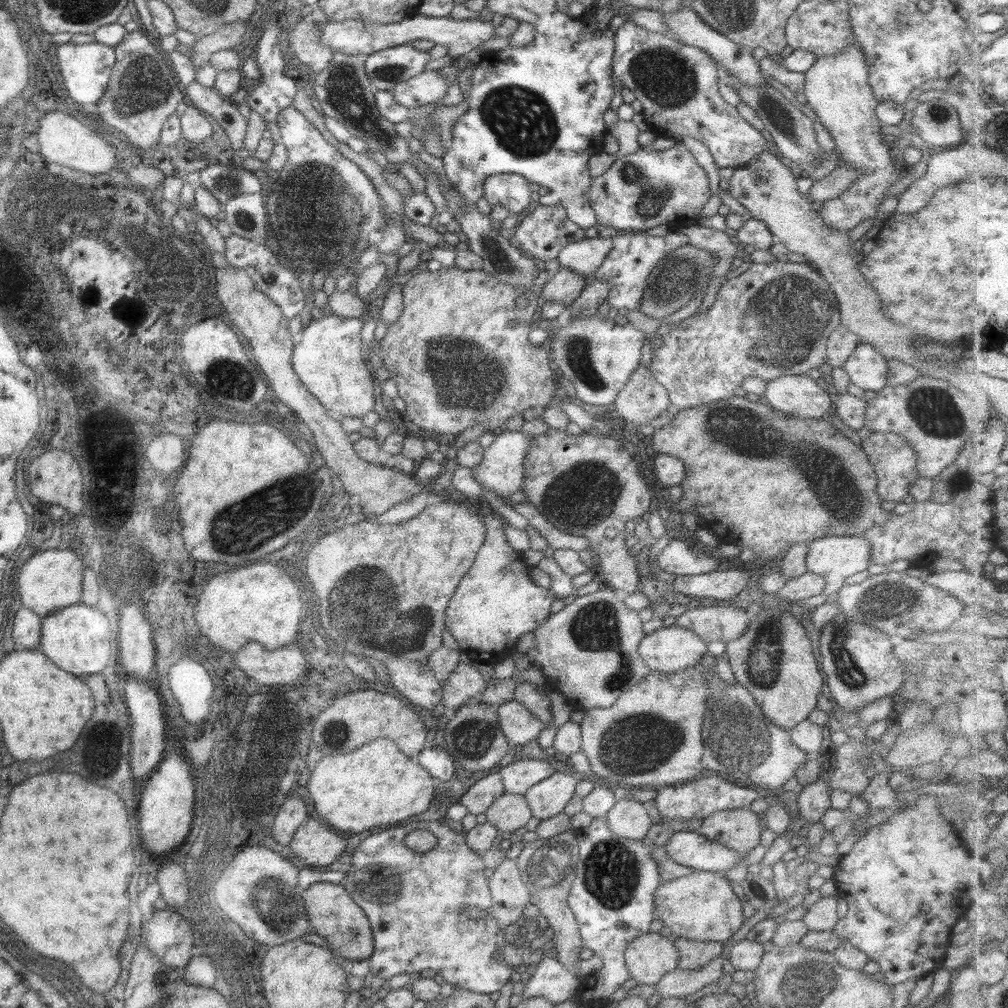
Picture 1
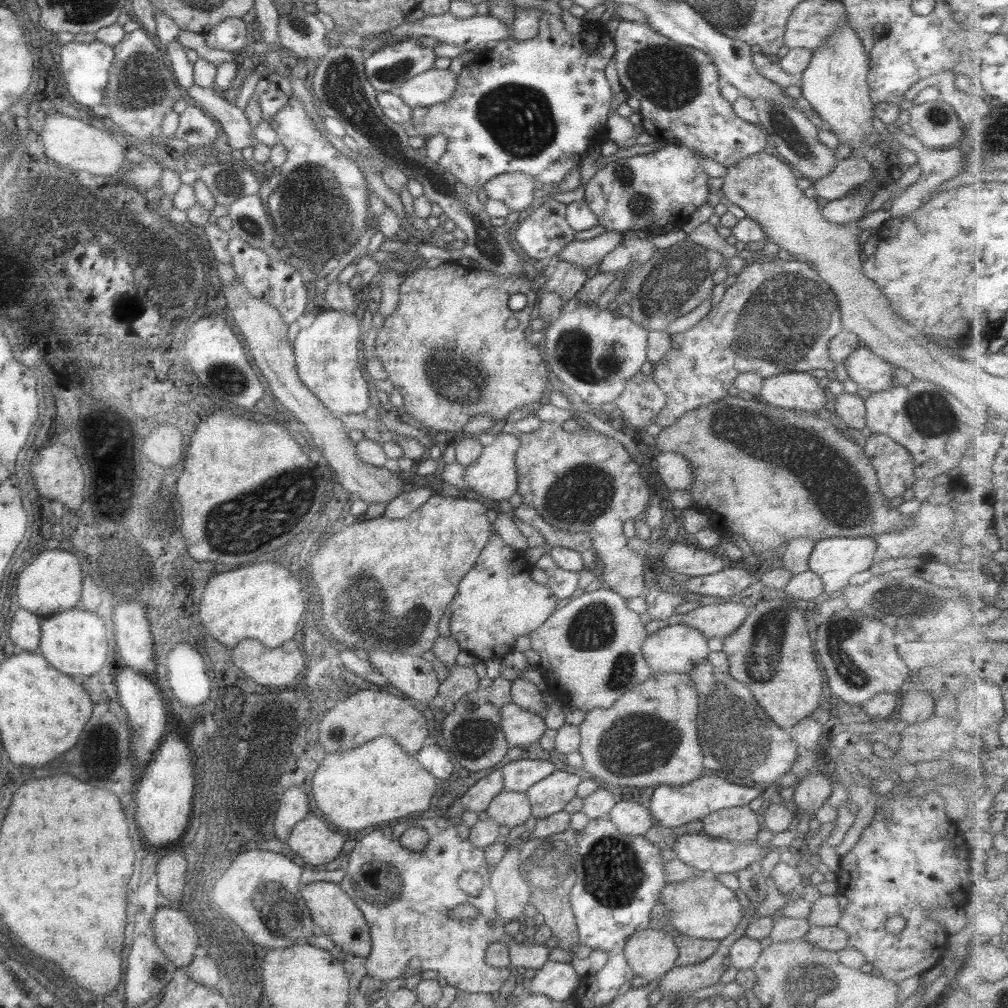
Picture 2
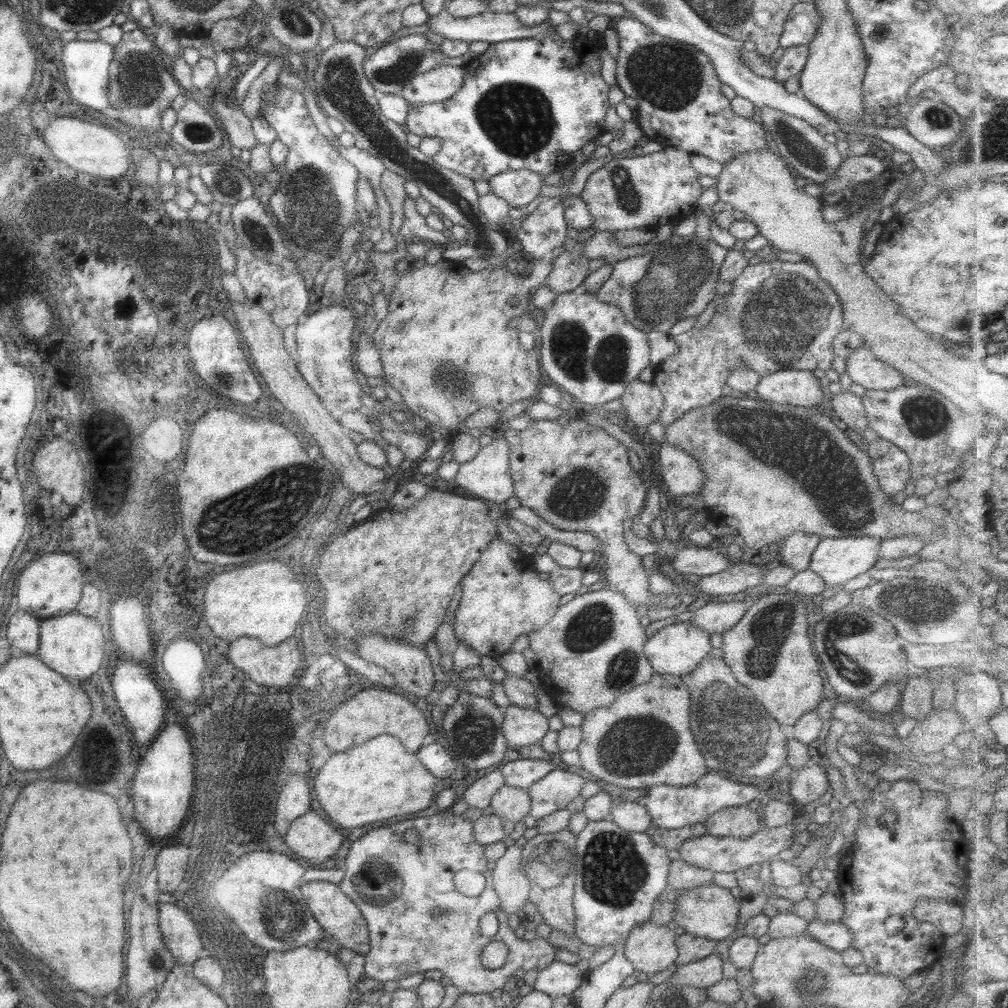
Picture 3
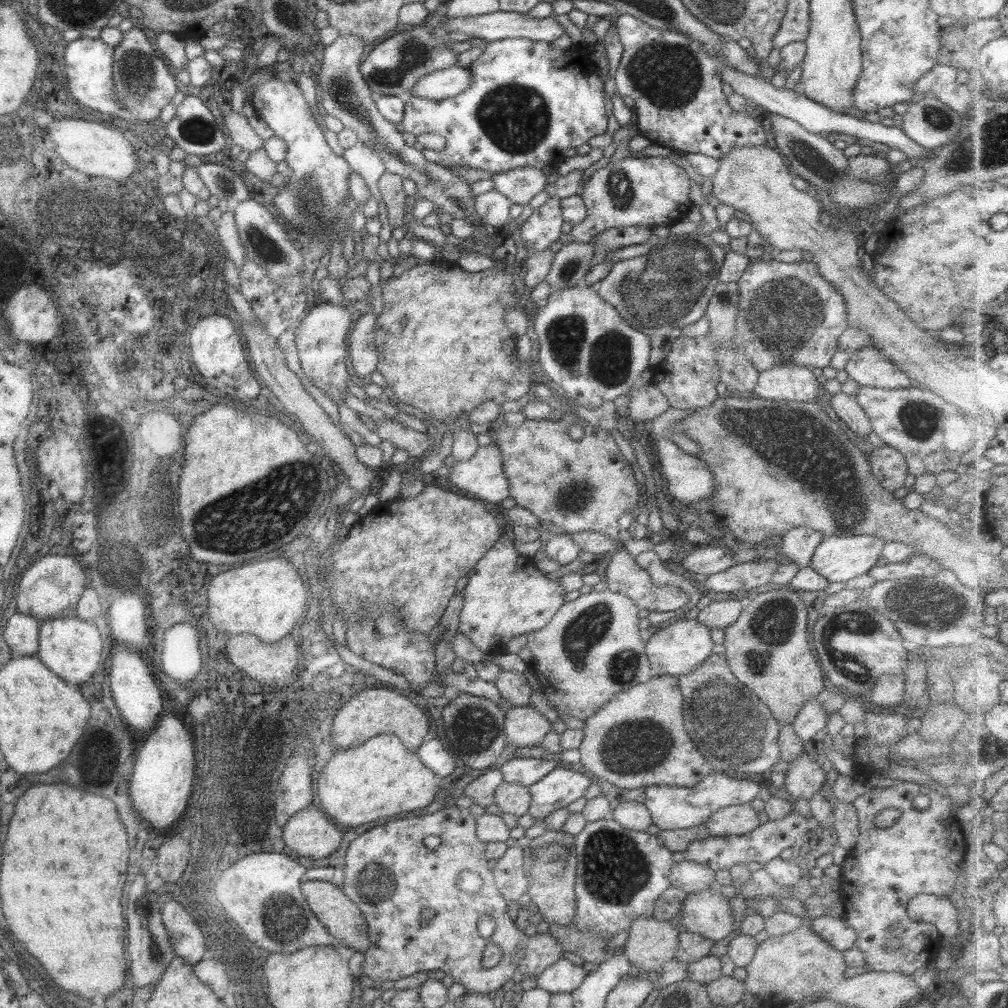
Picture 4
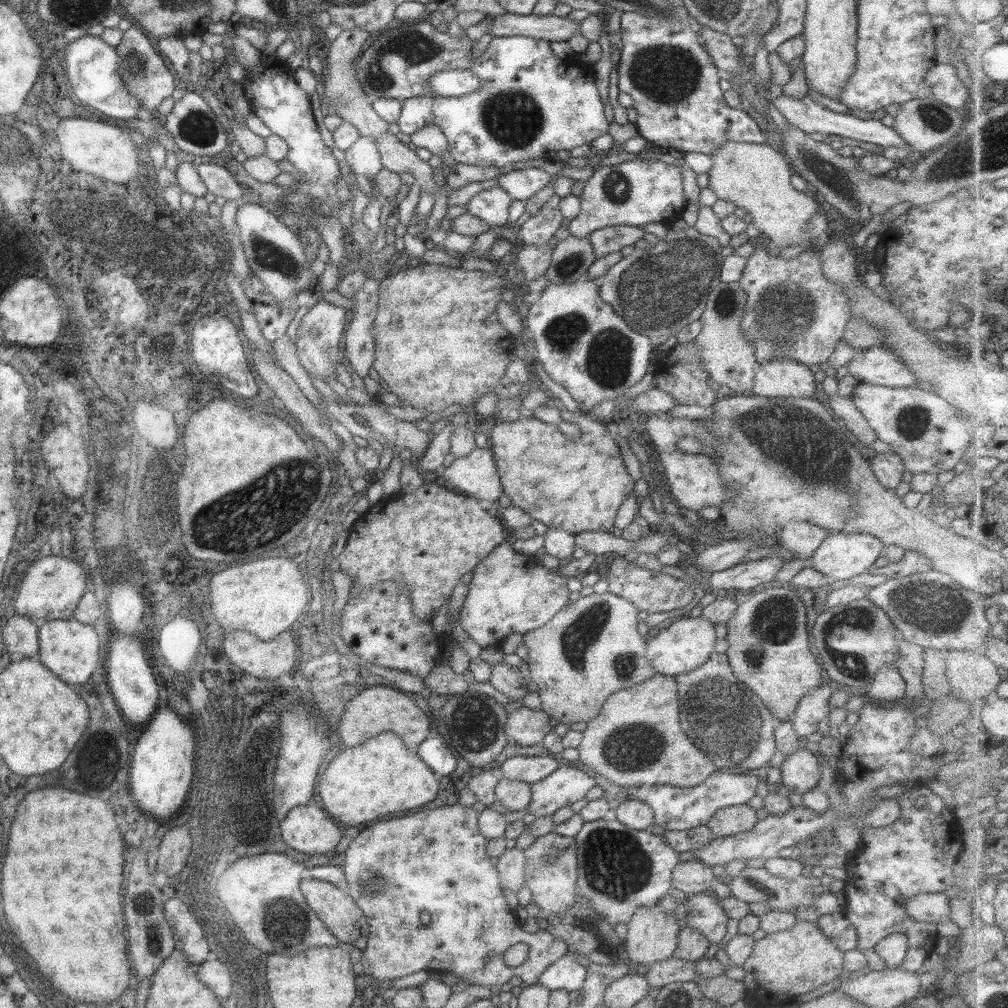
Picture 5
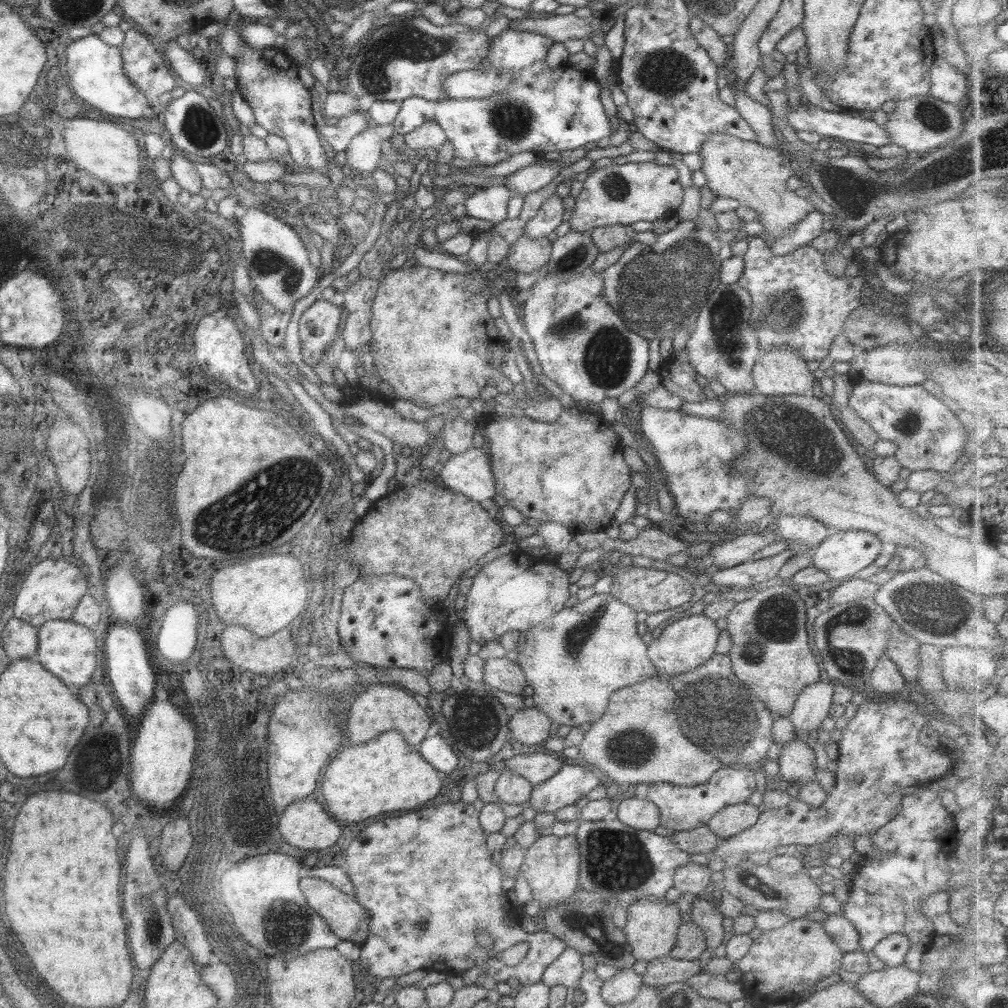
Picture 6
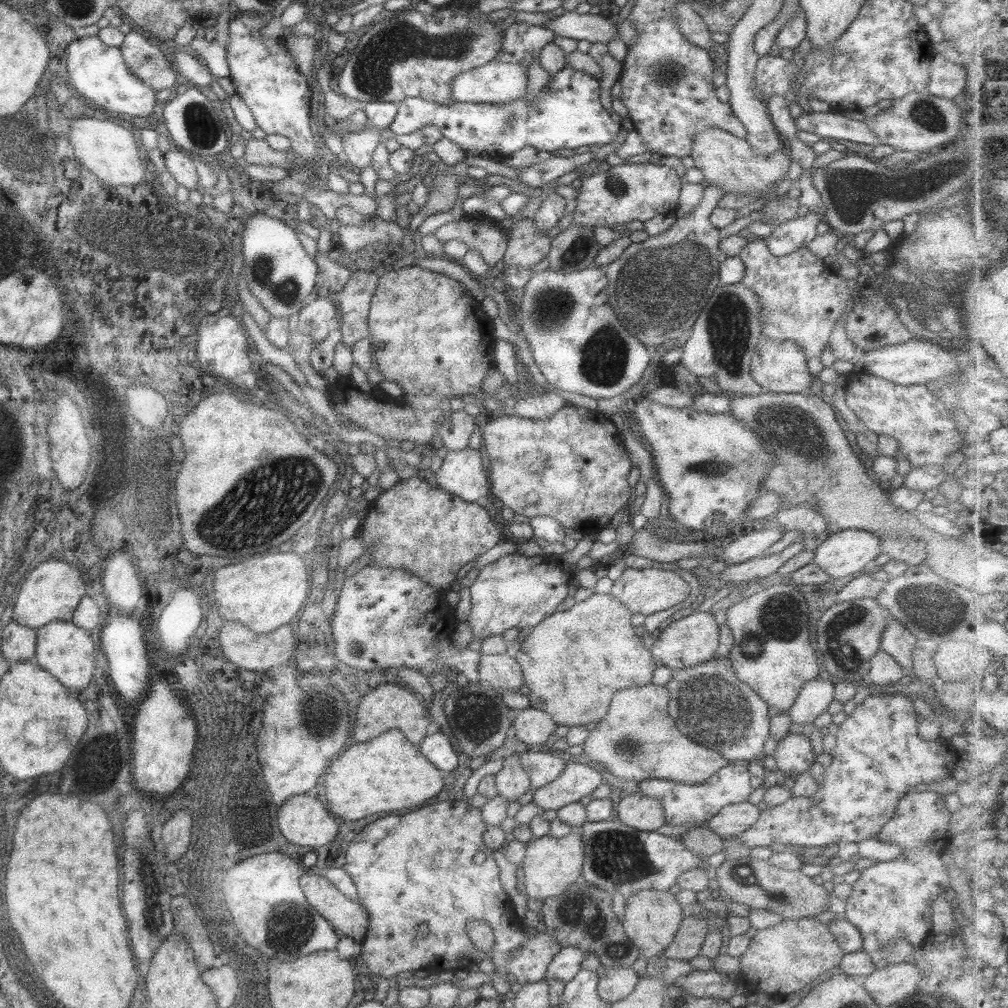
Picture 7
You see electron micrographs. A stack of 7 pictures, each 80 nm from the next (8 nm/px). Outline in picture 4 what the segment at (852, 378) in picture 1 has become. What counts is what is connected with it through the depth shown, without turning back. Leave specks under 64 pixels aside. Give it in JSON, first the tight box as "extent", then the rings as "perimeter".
{"extent":[842,346,910,390],"perimeter":[[[873,346],[861,347],[849,353],[842,368],[855,384],[883,390],[907,388],[910,380]]]}

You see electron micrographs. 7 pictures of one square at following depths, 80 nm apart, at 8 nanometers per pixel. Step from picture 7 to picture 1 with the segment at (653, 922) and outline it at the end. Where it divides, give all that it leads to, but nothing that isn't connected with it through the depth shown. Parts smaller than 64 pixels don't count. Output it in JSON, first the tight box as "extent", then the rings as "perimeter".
{"extent":[624,933,677,985],"perimeter":[[[646,933],[633,939],[624,951],[628,978],[635,984],[654,985],[665,973],[677,967],[674,944],[658,933]]]}

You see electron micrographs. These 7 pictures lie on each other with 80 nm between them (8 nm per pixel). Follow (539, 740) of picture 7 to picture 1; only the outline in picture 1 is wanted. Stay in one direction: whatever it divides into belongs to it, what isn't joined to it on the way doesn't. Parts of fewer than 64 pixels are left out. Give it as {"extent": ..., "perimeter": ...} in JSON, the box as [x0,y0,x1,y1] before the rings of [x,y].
{"extent":[493,699,545,747],"perimeter":[[[515,699],[504,701],[494,707],[493,711],[497,715],[499,730],[509,747],[528,744],[545,727]]]}

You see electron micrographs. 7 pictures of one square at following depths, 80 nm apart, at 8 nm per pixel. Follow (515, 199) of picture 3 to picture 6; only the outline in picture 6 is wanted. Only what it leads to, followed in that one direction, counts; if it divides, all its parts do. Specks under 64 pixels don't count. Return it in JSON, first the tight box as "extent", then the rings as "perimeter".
{"extent":[504,161,558,197],"perimeter":[[[546,161],[541,165],[535,163],[522,167],[504,177],[504,185],[513,195],[522,197],[529,192],[535,192],[549,184],[557,174],[558,161]]]}

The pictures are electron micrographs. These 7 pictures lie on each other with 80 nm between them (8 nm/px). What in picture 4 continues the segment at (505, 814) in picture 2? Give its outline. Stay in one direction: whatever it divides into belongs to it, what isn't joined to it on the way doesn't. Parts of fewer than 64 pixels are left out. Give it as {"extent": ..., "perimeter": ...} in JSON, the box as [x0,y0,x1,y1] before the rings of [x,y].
{"extent":[492,782,530,818],"perimeter":[[[503,782],[497,786],[495,789],[492,803],[505,814],[512,814],[515,818],[519,818],[519,816],[526,814],[528,811],[528,806],[530,803],[530,794],[528,791],[528,787],[523,786],[521,784],[515,784],[513,782]]]}

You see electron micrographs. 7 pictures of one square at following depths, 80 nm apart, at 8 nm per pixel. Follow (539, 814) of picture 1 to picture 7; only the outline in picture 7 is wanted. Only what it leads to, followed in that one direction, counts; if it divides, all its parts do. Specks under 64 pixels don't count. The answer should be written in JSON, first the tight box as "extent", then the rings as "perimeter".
{"extent":[530,759,607,810],"perimeter":[[[575,759],[564,764],[556,780],[536,788],[530,802],[541,810],[559,810],[566,804],[578,802],[591,794],[607,777],[597,768],[577,762]]]}

